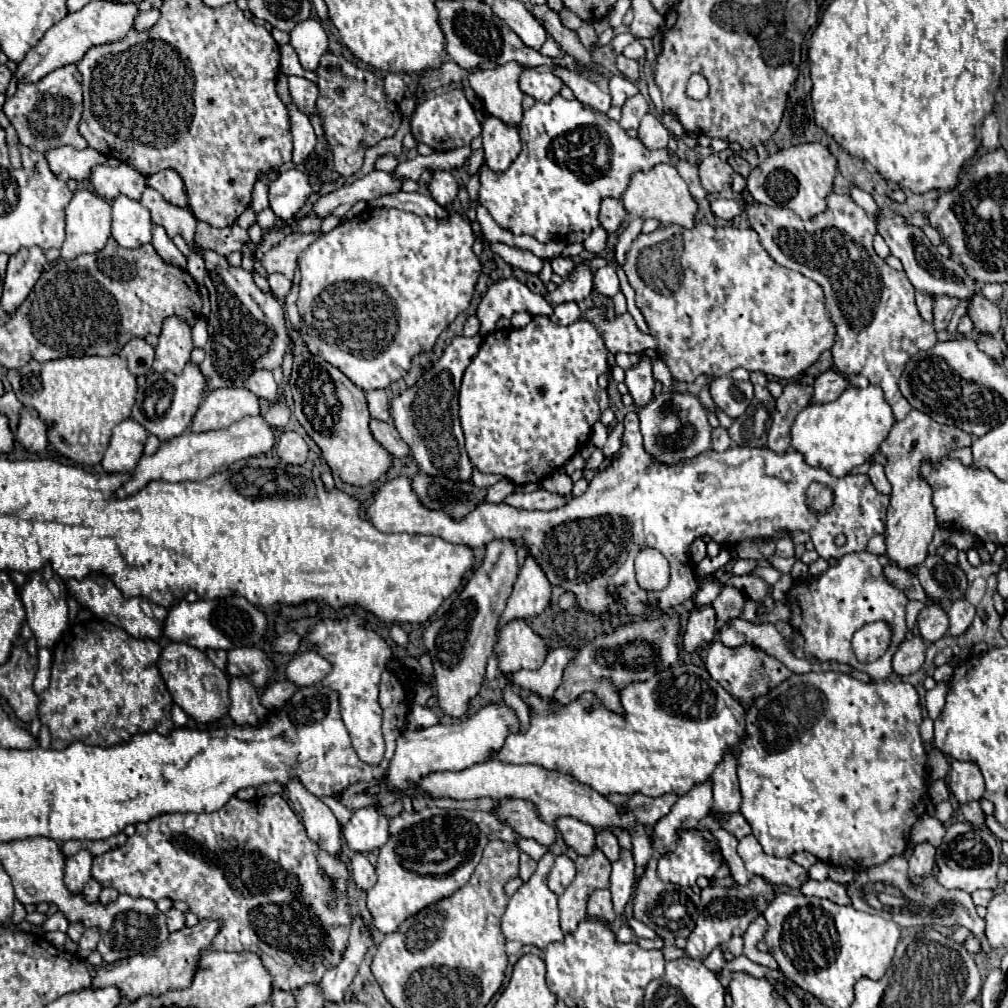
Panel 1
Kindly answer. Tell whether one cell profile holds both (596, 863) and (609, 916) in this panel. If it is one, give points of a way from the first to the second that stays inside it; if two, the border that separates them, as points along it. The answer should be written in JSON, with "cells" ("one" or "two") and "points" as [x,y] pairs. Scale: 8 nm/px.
{"cells":"two","points":[[588,917],[586,909],[587,902],[589,901],[589,896],[591,896],[591,894],[595,890],[609,889]]}

